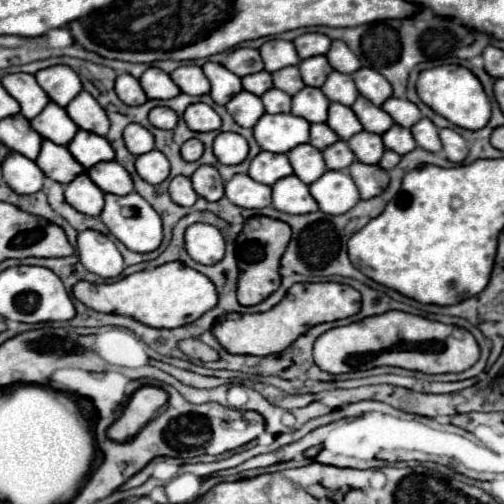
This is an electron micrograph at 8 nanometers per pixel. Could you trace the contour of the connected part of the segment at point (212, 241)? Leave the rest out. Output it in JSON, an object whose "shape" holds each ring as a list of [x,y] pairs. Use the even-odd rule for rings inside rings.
{"shape":[[[194,223],[186,229],[186,251],[194,261],[214,265],[224,257],[224,237],[214,225]]]}

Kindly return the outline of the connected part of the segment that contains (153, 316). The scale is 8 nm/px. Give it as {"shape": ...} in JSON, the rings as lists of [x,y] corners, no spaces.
{"shape":[[[180,261],[164,263],[150,271],[138,271],[116,283],[106,283],[106,285],[78,281],[72,293],[78,301],[82,301],[86,307],[94,311],[128,315],[156,329],[174,329],[188,325],[200,319],[206,311],[210,311],[218,303],[218,293],[214,283],[206,275],[194,271],[192,267]]]}

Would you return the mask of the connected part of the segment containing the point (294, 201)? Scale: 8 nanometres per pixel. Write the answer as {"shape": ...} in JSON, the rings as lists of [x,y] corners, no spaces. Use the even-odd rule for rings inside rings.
{"shape":[[[288,175],[272,185],[272,207],[292,215],[318,211],[318,203],[310,195],[308,185],[302,183],[296,175]]]}

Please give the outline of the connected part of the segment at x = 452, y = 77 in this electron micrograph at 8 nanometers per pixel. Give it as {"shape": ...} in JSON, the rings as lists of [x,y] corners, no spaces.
{"shape":[[[438,65],[432,69],[424,69],[418,75],[416,89],[418,89],[420,99],[430,109],[434,109],[438,115],[446,117],[448,121],[452,121],[454,125],[462,129],[482,129],[490,119],[490,101],[478,77],[462,65]]]}

